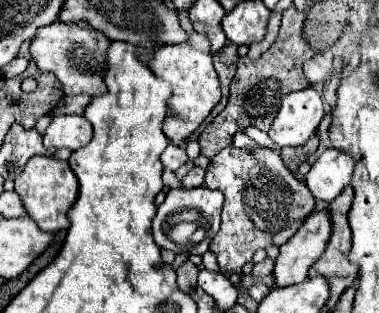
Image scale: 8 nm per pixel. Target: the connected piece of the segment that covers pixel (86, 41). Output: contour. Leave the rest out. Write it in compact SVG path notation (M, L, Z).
M54 21L36 31L30 43L30 61L38 65L40 71L50 71L58 77L64 95L86 93L90 97L104 95L104 71L106 71L106 51L110 39L88 27L88 23L62 23Z

